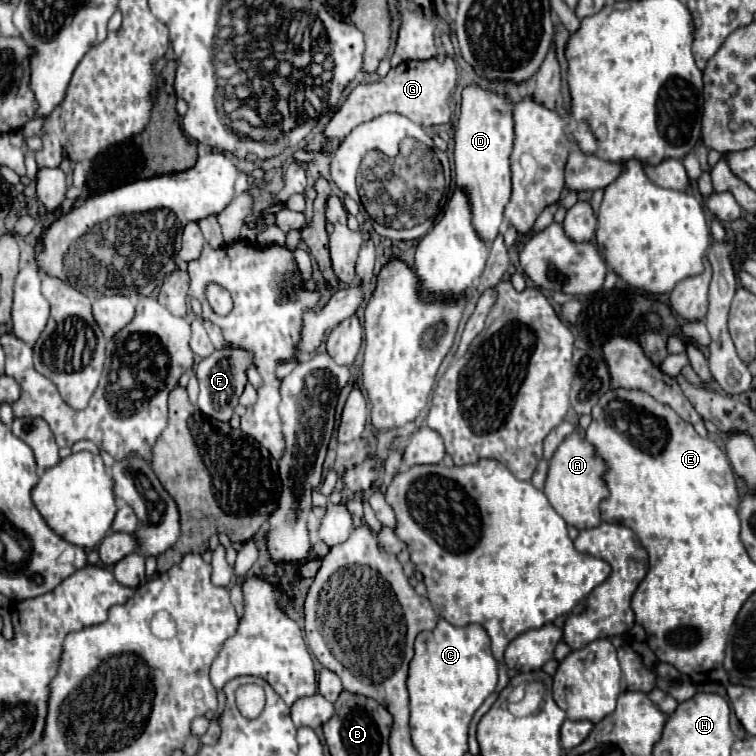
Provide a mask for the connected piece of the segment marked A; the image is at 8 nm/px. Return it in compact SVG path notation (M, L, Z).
M581 432L569 434L553 454L549 462L549 474L545 482L545 496L549 498L551 506L563 516L563 520L569 526L575 526L579 530L583 528L595 528L601 524L601 512L599 504L609 496L609 488L605 482L607 474L605 460L597 454L593 444L585 440Z

